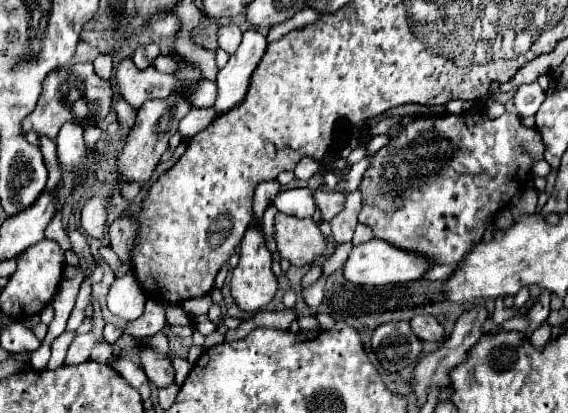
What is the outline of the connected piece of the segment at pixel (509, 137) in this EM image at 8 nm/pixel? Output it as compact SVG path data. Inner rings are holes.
M468 110L460 116L454 116L454 114L448 114L448 116L432 116L432 118L414 118L412 122L408 122L406 126L398 126L392 140L374 156L374 162L372 166L368 168L368 172L364 174L364 180L360 184L360 192L362 192L362 212L360 212L360 222L370 226L376 234L376 238L382 238L402 250L410 250L410 252L420 252L424 256L428 256L430 260L434 260L436 264L460 264L464 260L464 256L476 246L476 242L480 242L484 230L488 228L488 224L492 222L492 216L504 208L510 198L518 192L518 184L522 184L532 166L544 158L544 142L540 138L540 132L536 128L526 128L522 122L520 122L520 116L518 114L502 114L500 118L496 120L490 120L486 118L480 110ZM444 138L450 142L450 146L454 148L454 152L444 160Z

